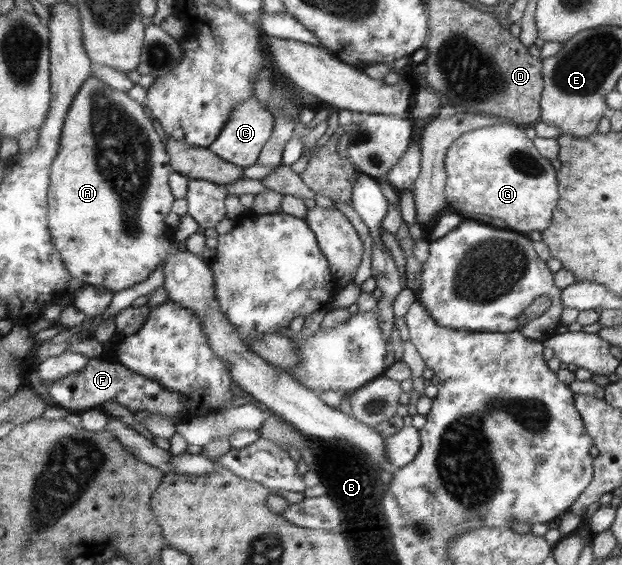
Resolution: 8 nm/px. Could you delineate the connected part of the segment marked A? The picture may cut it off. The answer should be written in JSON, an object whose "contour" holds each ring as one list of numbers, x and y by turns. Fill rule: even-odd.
{"contour":[[89,75,77,89,69,114,65,113,61,146,48,172,48,233,53,234,53,250,60,255,70,278,113,292,144,281,171,246,171,228,163,222,175,201,168,185,169,173,173,171,171,159,149,118,143,114,142,104]]}

